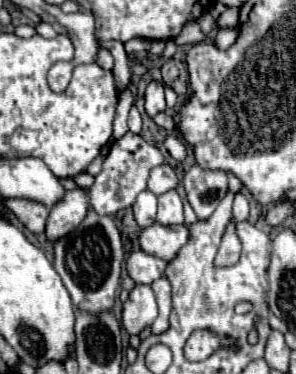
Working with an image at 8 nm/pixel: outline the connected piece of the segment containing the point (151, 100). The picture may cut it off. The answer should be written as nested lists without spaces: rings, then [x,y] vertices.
[[[150,81],[148,87],[146,87],[144,101],[146,101],[146,113],[148,113],[150,117],[154,117],[156,113],[164,111],[164,109],[166,109],[166,101],[164,101],[164,85],[162,85],[160,81]]]

